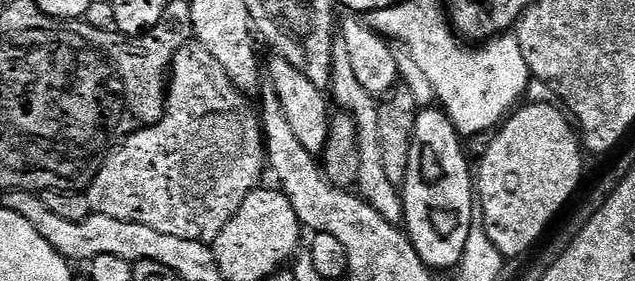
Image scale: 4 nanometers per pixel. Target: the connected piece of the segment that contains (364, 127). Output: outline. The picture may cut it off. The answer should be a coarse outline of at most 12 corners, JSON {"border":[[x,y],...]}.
{"border":[[335,40],[333,104],[356,119],[357,196],[384,219],[404,220],[399,186],[380,151],[379,98],[356,80],[348,43]]}

